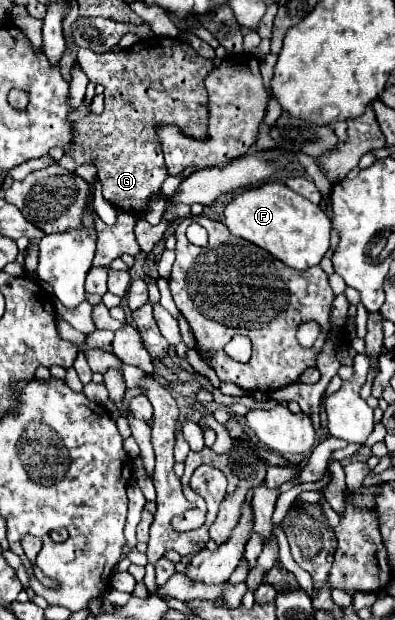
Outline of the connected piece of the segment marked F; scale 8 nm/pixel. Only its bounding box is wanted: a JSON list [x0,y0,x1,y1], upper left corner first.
[224,182,330,270]

